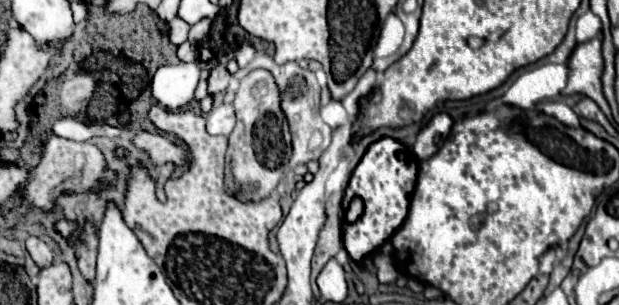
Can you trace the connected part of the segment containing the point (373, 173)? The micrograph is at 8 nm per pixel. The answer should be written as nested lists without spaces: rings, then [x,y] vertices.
[[[382,138],[366,150],[360,164],[352,172],[342,202],[346,208],[354,196],[364,200],[364,214],[354,224],[348,224],[346,220],[342,222],[344,246],[352,260],[362,262],[370,252],[378,250],[386,240],[390,240],[390,236],[394,236],[394,232],[402,226],[410,206],[410,196],[414,192],[416,172],[418,172],[418,158],[392,138]]]

